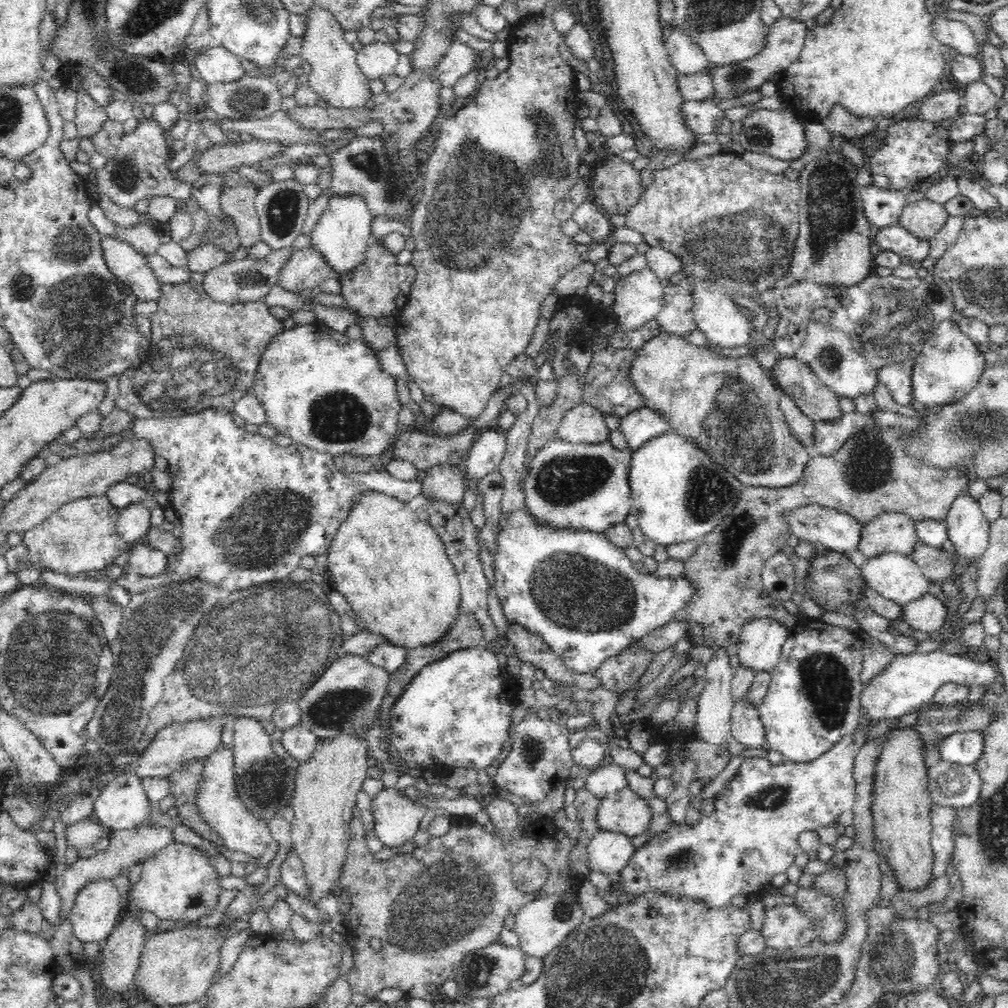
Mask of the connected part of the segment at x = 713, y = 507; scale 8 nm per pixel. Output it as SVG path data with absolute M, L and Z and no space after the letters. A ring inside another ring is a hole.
M676 431L650 440L632 458L630 466L631 508L630 513L638 517L638 526L644 534L658 545L681 542L699 542L706 534L724 521L739 502L745 484L718 462L714 461L696 438L689 438Z

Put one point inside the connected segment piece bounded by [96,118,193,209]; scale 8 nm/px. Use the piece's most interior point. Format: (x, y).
(139, 170)

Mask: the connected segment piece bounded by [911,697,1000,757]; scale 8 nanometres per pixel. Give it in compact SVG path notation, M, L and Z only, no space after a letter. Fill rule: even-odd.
M934 697L931 699L925 700L918 708L920 711L920 716L916 718L912 730L915 734L918 734L918 738L921 740L921 747L923 756L926 756L926 751L930 748L934 748L936 753L938 753L938 748L940 744L946 740L950 735L956 734L956 732L972 732L972 731L983 731L986 730L989 726L992 726L998 714L1000 714L1000 708L992 704L986 704L984 698L972 702L972 700L962 699L959 701L952 701L938 703Z

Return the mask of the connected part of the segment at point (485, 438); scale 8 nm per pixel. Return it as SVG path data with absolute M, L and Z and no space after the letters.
M490 425L490 429L482 433L465 453L465 485L476 486L490 472L499 470L506 448L505 434Z

